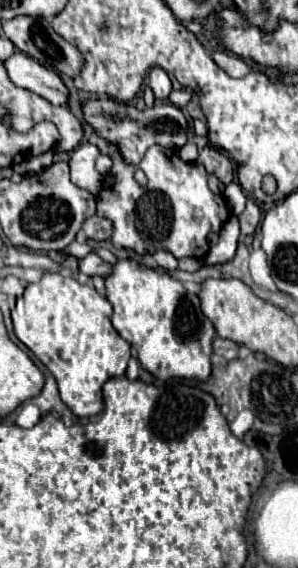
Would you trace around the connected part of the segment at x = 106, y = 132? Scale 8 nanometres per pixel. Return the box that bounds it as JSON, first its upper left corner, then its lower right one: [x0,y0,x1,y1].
[83,98,189,166]

